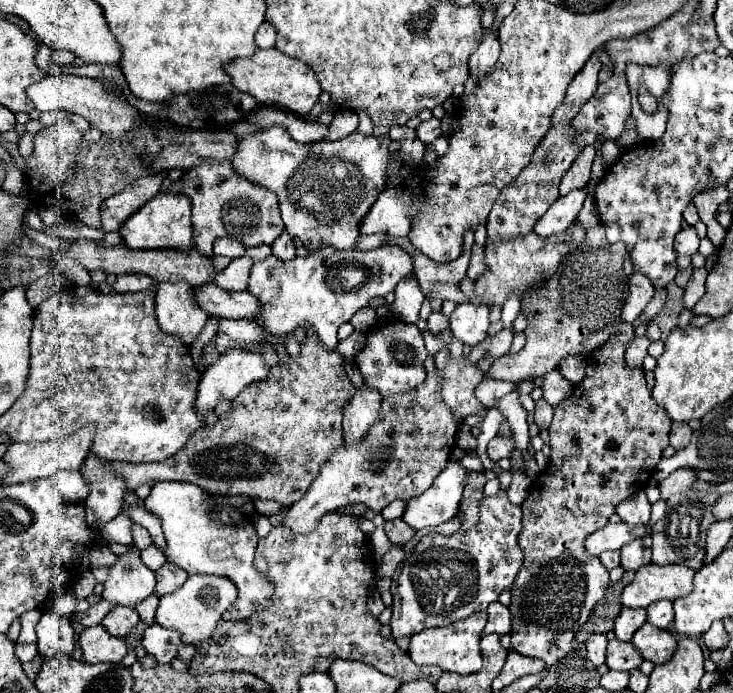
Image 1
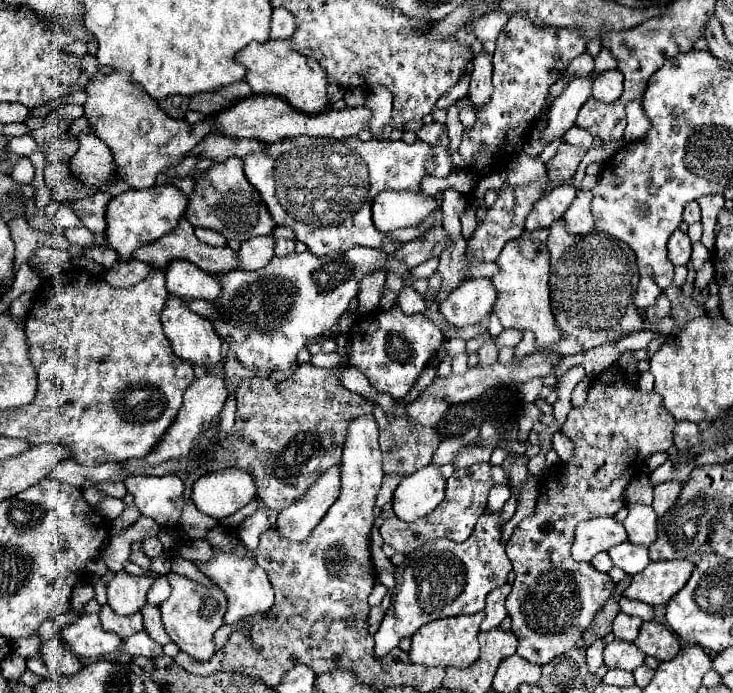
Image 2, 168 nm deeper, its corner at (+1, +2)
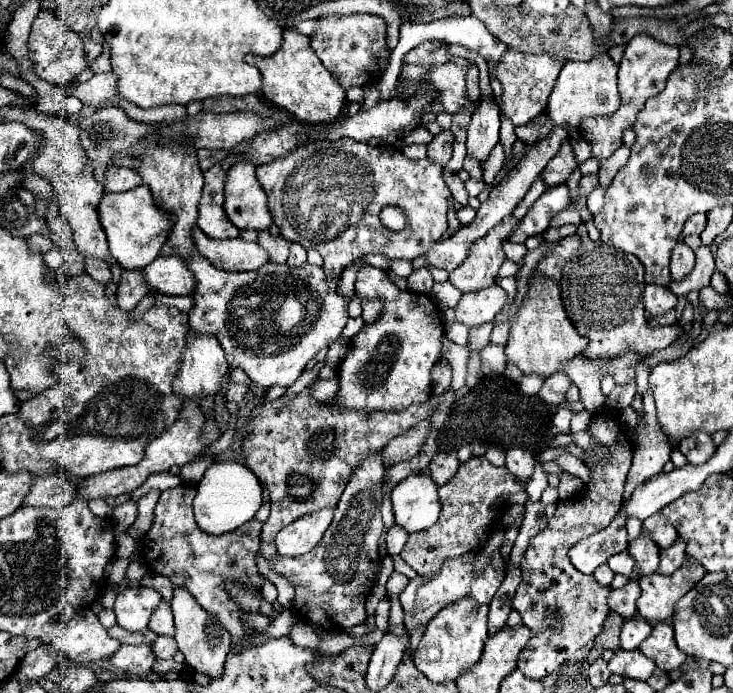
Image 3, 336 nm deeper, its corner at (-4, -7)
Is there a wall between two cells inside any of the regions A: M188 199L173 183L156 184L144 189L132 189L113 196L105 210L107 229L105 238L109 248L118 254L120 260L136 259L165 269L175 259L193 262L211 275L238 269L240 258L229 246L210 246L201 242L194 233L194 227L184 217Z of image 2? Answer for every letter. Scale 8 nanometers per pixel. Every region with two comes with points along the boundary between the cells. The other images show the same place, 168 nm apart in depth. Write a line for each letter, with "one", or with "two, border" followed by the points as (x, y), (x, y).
A: two, border (183, 217), (170, 231), (164, 233), (155, 241), (142, 245), (131, 256), (132, 258)

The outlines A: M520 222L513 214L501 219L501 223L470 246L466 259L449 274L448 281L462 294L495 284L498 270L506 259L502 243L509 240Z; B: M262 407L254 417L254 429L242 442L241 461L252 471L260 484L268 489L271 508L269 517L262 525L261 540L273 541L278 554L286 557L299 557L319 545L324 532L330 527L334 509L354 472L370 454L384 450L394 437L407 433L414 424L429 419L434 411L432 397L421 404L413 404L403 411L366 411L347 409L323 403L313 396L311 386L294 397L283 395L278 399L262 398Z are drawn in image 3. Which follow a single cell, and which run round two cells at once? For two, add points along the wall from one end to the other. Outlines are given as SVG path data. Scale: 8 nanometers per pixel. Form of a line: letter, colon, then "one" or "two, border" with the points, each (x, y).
A: one
B: two, border (334, 507), (329, 505), (323, 506), (292, 520), (273, 537), (273, 540)

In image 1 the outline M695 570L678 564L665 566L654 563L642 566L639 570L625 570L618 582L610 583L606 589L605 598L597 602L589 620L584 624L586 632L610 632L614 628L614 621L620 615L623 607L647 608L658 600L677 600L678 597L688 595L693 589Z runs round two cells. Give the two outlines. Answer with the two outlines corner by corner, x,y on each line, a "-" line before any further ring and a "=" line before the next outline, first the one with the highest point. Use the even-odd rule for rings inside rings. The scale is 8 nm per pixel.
678,564
642,566
635,570
634,579
625,586
621,604
645,609
658,600
677,600
691,592
694,576
695,570
=
625,570
618,582
610,583
606,589
605,598
597,602
589,620
584,624
586,632
610,632
614,628
614,621
620,615
623,605
621,595
626,585
634,579
635,571

